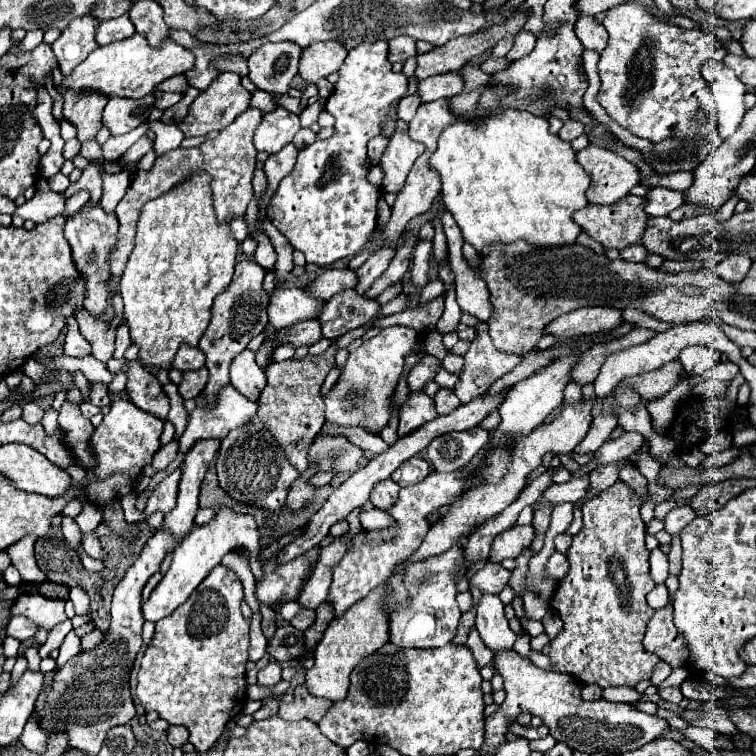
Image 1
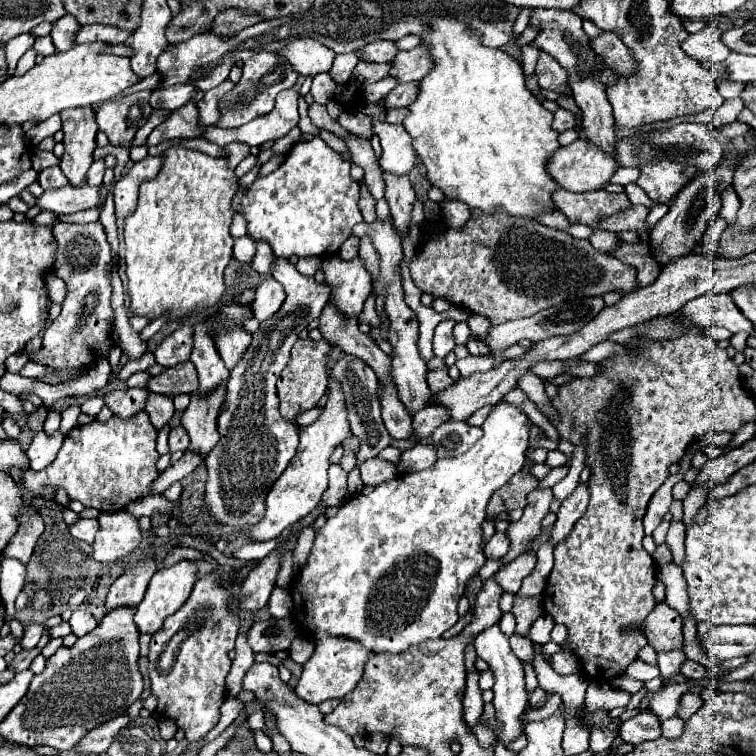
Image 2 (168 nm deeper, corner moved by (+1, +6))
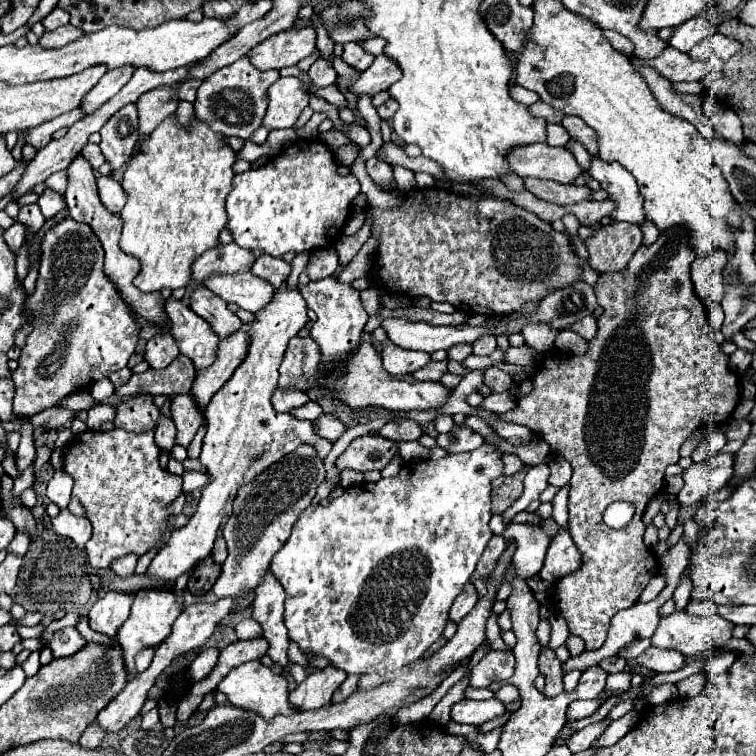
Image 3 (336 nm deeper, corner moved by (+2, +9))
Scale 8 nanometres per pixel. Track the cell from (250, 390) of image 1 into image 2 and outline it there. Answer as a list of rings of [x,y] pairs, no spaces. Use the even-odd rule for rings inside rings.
[[[227,327],[227,331],[219,331],[219,335],[215,337],[215,345],[227,369],[233,369],[239,363],[249,341],[251,335],[243,327]]]

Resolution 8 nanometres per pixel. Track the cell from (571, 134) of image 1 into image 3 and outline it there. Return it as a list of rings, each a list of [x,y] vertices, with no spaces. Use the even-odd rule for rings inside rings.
[[[536,102],[536,104],[532,104],[532,106],[530,106],[530,112],[534,112],[534,116],[540,116],[540,118],[552,122],[552,124],[562,122],[562,118],[564,118],[564,112],[558,112],[556,108],[552,108],[552,106],[546,104],[546,102]]]

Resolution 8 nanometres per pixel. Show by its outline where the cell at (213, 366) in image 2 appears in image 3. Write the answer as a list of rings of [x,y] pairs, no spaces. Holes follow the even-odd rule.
[[[166,300],[166,316],[172,322],[170,334],[176,338],[180,354],[188,356],[196,368],[208,368],[218,354],[218,336],[180,300]]]

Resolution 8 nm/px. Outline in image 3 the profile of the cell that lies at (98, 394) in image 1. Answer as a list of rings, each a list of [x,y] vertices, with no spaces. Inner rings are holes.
[[[134,396],[116,404],[114,424],[128,432],[152,430],[158,422],[160,410],[154,404],[154,396]]]

